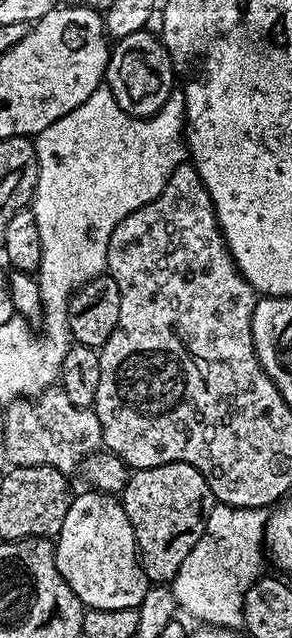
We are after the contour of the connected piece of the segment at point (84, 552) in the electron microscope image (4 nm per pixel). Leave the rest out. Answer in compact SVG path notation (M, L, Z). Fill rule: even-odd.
M96 490L86 491L82 496L74 495L71 506L67 510L67 518L63 518L63 530L59 530L59 534L55 537L55 562L59 574L63 574L67 586L75 590L75 594L86 608L95 610L138 609L150 590L151 582L141 569L139 549L125 508L116 495Z

